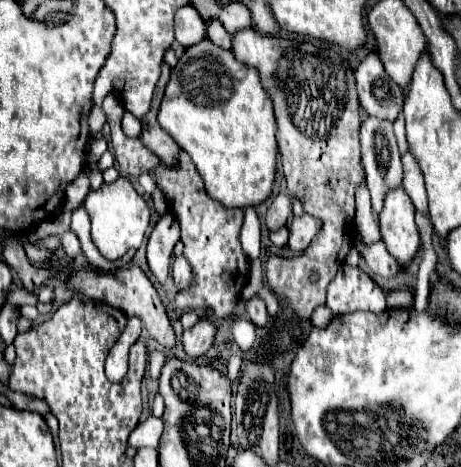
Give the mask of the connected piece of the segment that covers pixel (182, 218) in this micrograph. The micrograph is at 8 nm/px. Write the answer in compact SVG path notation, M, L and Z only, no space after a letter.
M179 150L177 166L159 164L155 170L155 182L163 190L169 212L179 220L181 224L181 242L185 244L183 256L191 264L197 284L189 294L177 294L175 308L179 312L185 310L197 310L203 308L207 312L213 312L217 318L229 318L235 314L235 308L241 298L241 290L247 282L247 274L239 274L239 230L243 226L243 210L241 208L227 208L221 206L221 202L209 198L209 194L203 188L203 180L197 174L191 158L187 152Z

